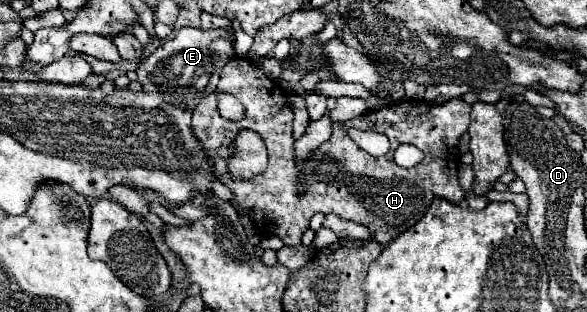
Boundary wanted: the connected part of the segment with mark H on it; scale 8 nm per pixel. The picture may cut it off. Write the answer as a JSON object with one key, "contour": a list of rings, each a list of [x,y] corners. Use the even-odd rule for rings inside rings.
{"contour":[[[233,58],[231,62],[225,64],[217,90],[215,94],[205,96],[203,100],[199,100],[199,104],[193,110],[193,132],[195,136],[201,140],[203,148],[207,150],[207,154],[213,158],[217,174],[221,178],[221,182],[231,188],[231,192],[235,194],[237,204],[241,206],[243,214],[249,216],[257,230],[263,236],[277,236],[281,238],[287,246],[297,246],[301,244],[301,234],[309,228],[309,220],[313,218],[313,214],[323,212],[323,214],[337,214],[345,220],[353,220],[357,224],[363,224],[369,228],[371,236],[387,246],[395,236],[399,236],[401,232],[409,230],[411,226],[415,226],[423,214],[427,212],[427,208],[431,206],[433,198],[443,198],[451,204],[459,204],[463,200],[463,190],[459,186],[457,180],[457,170],[459,170],[459,138],[467,132],[469,128],[469,112],[471,106],[467,102],[463,102],[461,98],[453,98],[447,100],[443,104],[427,104],[427,102],[417,102],[417,100],[405,100],[403,104],[393,104],[391,110],[379,110],[379,112],[371,112],[365,116],[359,116],[355,120],[343,122],[343,124],[333,124],[333,134],[327,142],[323,142],[313,154],[311,154],[311,162],[305,164],[303,168],[303,180],[305,180],[305,196],[297,196],[295,188],[297,188],[297,180],[299,180],[299,172],[295,166],[295,150],[293,150],[293,136],[291,136],[291,126],[293,126],[293,112],[287,106],[287,96],[281,90],[279,84],[275,84],[255,62],[243,60],[243,58]],[[225,92],[231,94],[235,98],[241,100],[241,104],[245,106],[245,118],[239,122],[229,122],[225,118],[219,116],[217,112],[217,94]],[[349,128],[359,128],[359,130],[373,130],[373,132],[381,132],[391,140],[391,150],[381,156],[381,158],[373,158],[371,154],[367,154],[365,150],[361,150],[347,134]],[[241,130],[253,130],[257,132],[263,140],[269,140],[269,168],[261,172],[261,186],[249,186],[249,180],[241,180],[241,178],[233,178],[233,176],[225,176],[223,172],[227,172],[227,158],[231,154],[233,148],[233,140],[237,138],[237,134]],[[399,144],[413,144],[417,146],[421,152],[425,152],[425,160],[415,166],[415,168],[399,168],[393,160],[393,152]]]}

